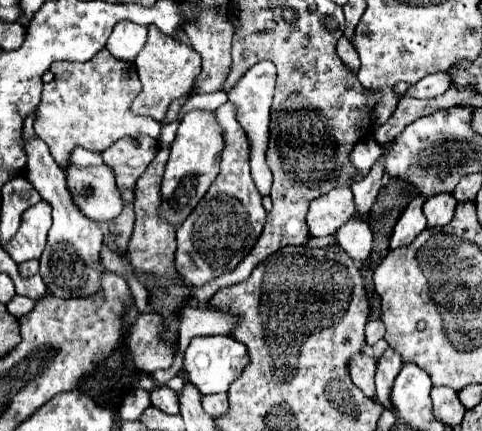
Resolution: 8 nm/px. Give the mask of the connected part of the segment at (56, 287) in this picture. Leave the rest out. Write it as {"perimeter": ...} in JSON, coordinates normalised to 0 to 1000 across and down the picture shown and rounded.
{"perimeter":[[[79,318],[66,327],[50,327],[54,336],[54,415],[71,429],[71,439],[83,448],[83,457],[104,471],[112,517],[100,536],[100,564],[83,596],[83,638],[104,671],[104,680],[120,689],[162,689],[162,684],[187,684],[207,671],[207,633],[216,629],[203,587],[212,578],[212,536],[199,513],[183,508],[170,490],[162,490],[158,471],[149,471],[149,452],[137,429],[137,406],[124,387],[116,387],[116,374],[108,369],[95,332]]]}

